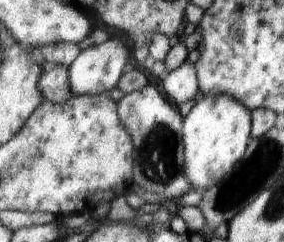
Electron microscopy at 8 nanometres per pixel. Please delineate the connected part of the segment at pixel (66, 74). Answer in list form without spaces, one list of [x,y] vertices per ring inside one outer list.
[[[46,60],[40,81],[40,90],[45,99],[64,104],[77,96],[72,88],[70,67]]]

